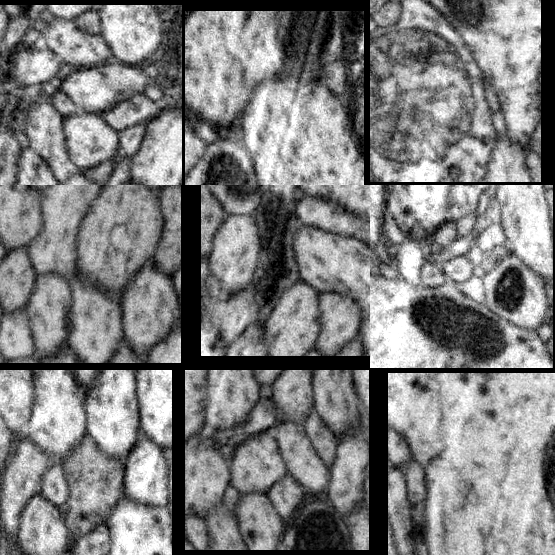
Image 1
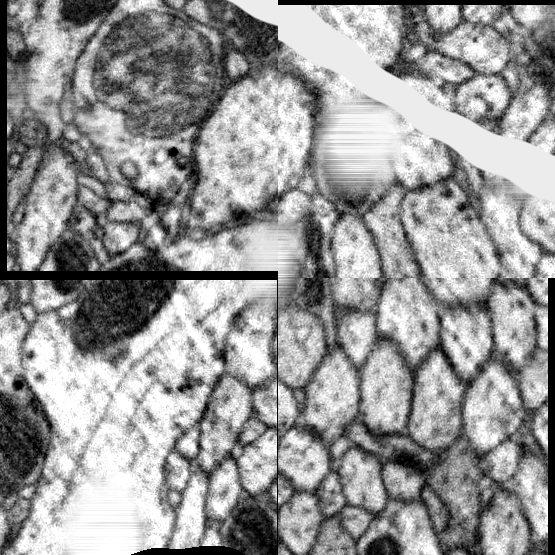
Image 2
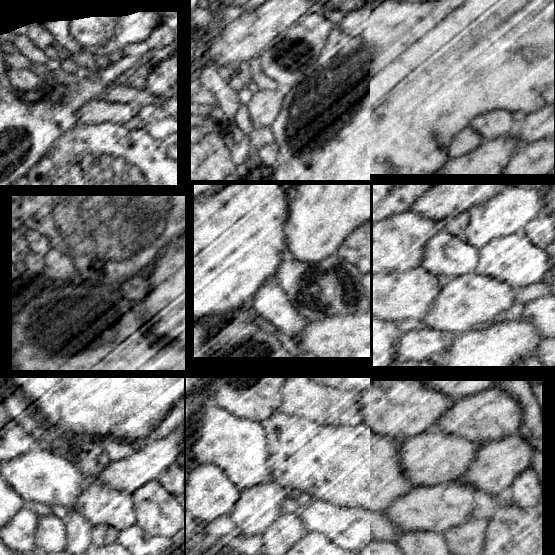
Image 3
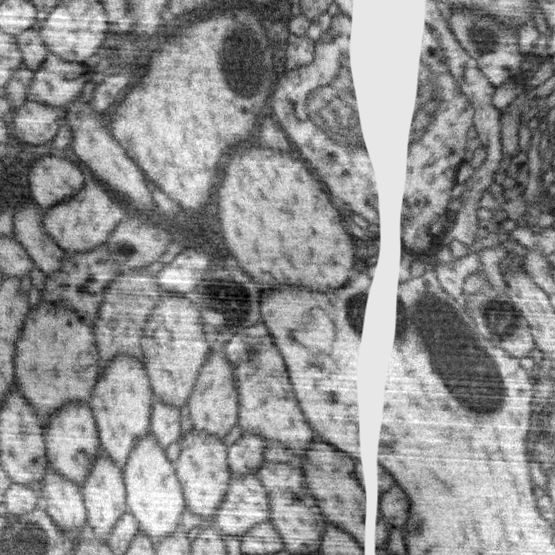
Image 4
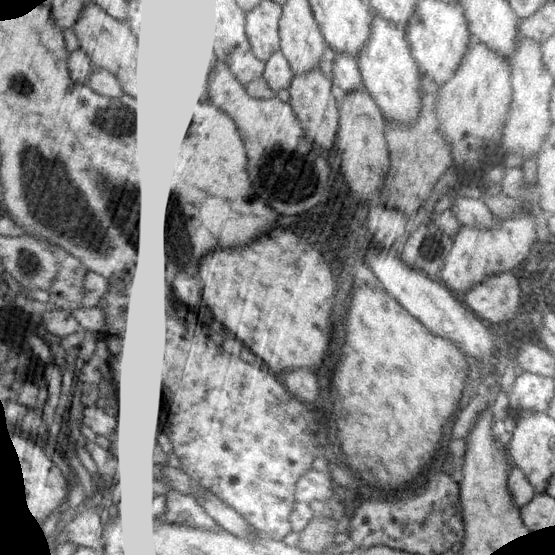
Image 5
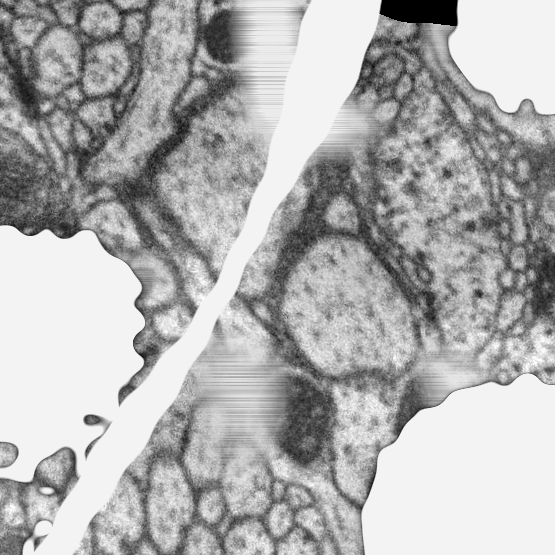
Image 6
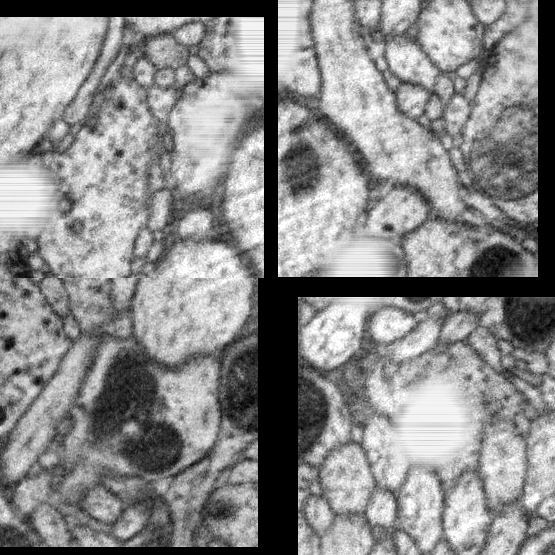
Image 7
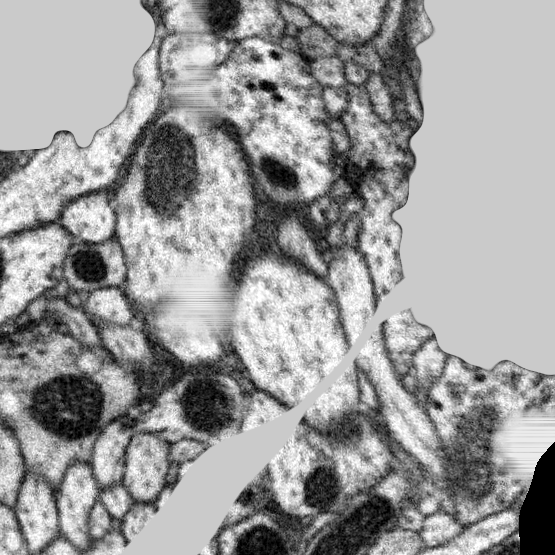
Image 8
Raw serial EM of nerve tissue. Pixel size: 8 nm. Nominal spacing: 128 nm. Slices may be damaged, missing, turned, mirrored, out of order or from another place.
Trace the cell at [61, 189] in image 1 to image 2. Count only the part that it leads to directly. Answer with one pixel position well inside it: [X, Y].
[498, 214]

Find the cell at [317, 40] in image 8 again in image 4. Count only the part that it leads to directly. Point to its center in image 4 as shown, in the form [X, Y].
[315, 3]

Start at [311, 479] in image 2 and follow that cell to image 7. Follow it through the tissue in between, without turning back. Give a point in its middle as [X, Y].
[240, 516]

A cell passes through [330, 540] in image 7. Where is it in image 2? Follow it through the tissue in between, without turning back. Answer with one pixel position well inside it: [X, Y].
[331, 403]

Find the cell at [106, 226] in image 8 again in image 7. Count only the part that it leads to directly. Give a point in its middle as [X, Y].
[402, 209]

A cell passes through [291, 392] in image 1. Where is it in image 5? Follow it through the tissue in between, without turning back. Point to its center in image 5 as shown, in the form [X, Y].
[278, 75]

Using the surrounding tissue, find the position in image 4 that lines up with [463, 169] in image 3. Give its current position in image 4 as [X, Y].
[336, 463]

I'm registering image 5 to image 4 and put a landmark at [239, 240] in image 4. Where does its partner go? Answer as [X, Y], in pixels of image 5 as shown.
[322, 294]

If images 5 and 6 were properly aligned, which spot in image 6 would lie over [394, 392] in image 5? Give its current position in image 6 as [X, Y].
[225, 145]

